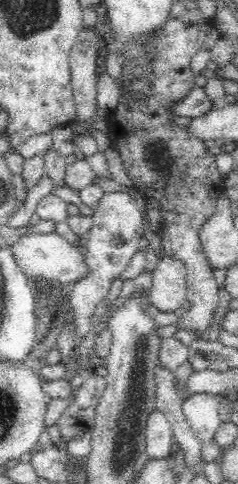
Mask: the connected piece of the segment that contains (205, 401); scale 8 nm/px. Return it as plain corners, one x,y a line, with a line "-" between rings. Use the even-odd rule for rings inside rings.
190,393
183,399
181,410
197,439
202,441
202,458
205,463
216,461
221,447
213,440
213,434
221,425
217,408
219,397
211,393

